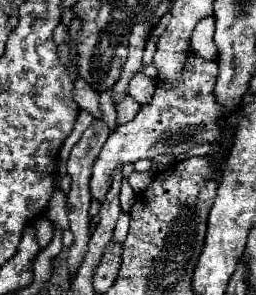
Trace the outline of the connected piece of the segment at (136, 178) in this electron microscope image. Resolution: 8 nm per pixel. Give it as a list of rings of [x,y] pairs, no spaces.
[[[146,171],[146,173],[132,173],[130,177],[128,177],[128,183],[130,183],[130,187],[136,191],[136,193],[140,193],[140,191],[144,191],[150,183],[152,183],[152,173],[150,171]]]

